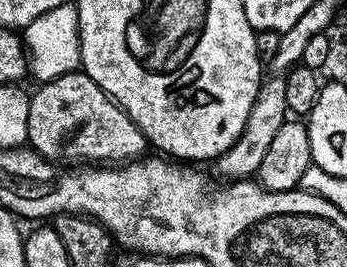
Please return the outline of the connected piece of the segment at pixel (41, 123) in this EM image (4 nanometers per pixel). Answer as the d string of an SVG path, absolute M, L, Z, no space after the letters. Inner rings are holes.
M85 71L68 72L54 80L44 81L38 88L41 89L29 96L27 144L46 160L50 162L56 162L56 160L104 162L109 166L117 166L122 162L132 162L146 155L147 141L145 135L139 130L139 126L135 126L133 119Z

